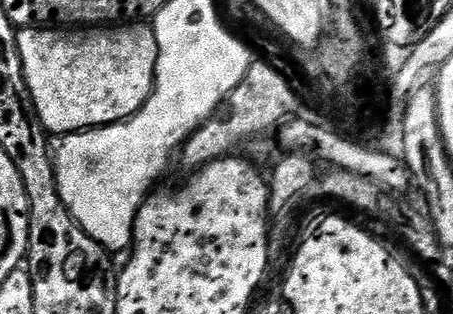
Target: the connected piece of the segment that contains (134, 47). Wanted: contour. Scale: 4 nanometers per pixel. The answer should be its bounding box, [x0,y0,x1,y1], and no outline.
[16,23,158,135]

